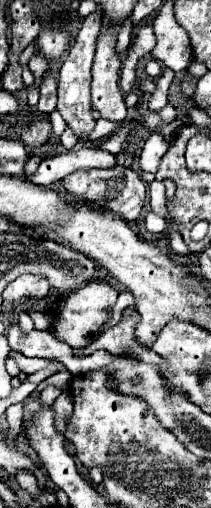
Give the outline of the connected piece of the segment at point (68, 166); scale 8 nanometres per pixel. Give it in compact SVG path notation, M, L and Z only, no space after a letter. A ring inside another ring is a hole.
M78 146L74 150L56 154L52 158L44 158L36 170L32 180L34 184L40 186L50 186L64 176L76 172L76 170L88 170L88 168L108 168L116 164L116 156L110 152L104 152L100 148L88 148L88 146Z

